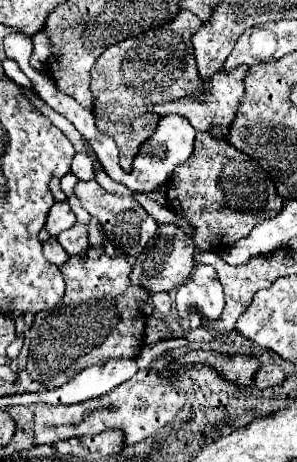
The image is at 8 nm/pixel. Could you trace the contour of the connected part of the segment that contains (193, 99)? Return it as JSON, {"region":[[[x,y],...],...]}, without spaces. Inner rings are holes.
{"region":[[[245,64],[238,66],[231,72],[225,72],[225,68],[221,68],[211,78],[201,82],[201,90],[197,94],[193,94],[193,96],[189,94],[189,96],[183,96],[179,100],[173,100],[173,102],[155,104],[151,108],[151,112],[159,114],[159,116],[179,114],[179,116],[187,118],[195,130],[211,130],[211,128],[217,128],[217,126],[229,126],[235,118],[237,104],[239,104],[239,98],[243,94],[243,78],[248,71],[249,66]]]}

